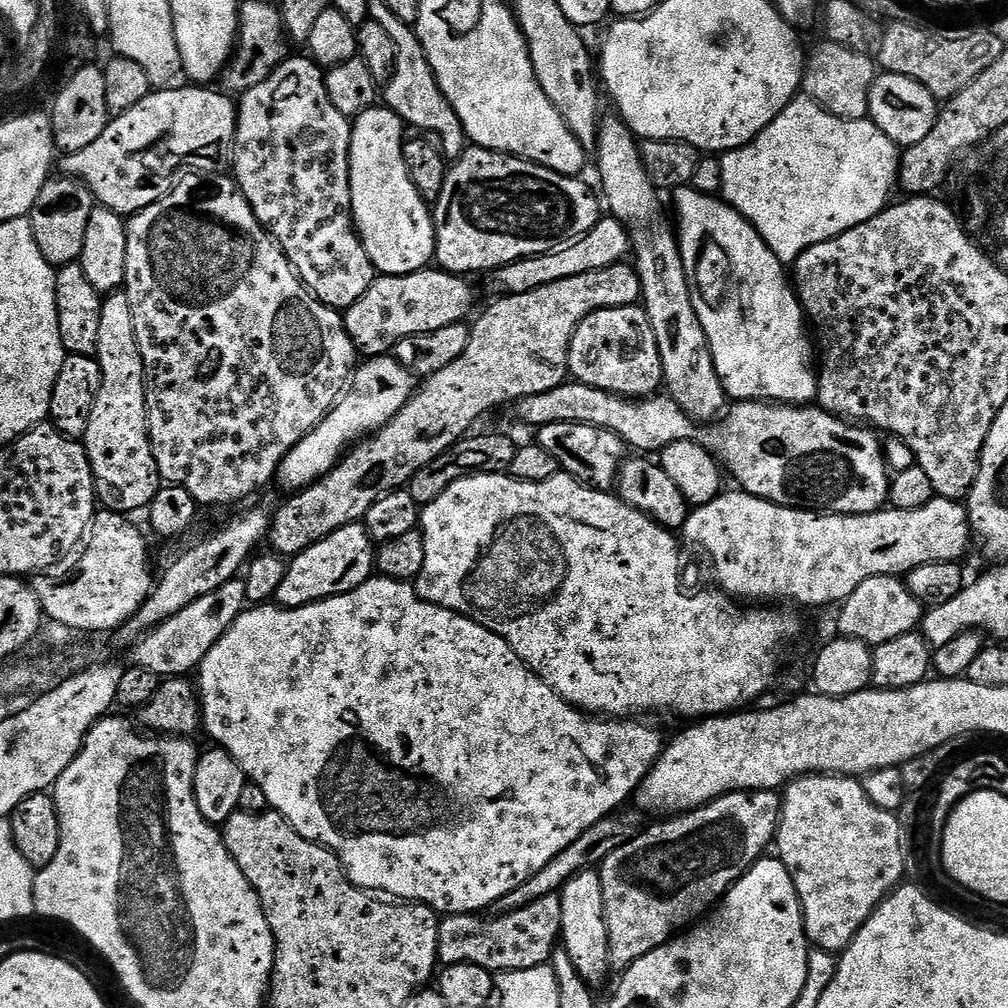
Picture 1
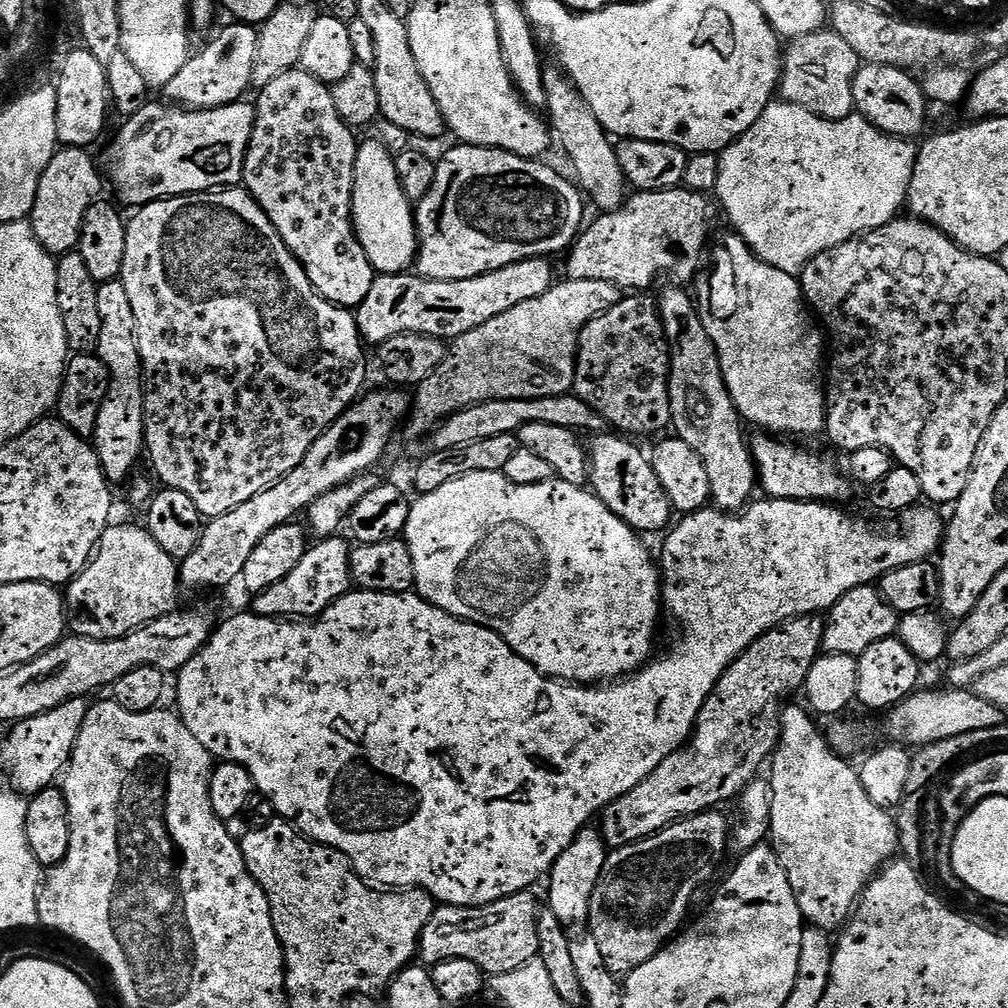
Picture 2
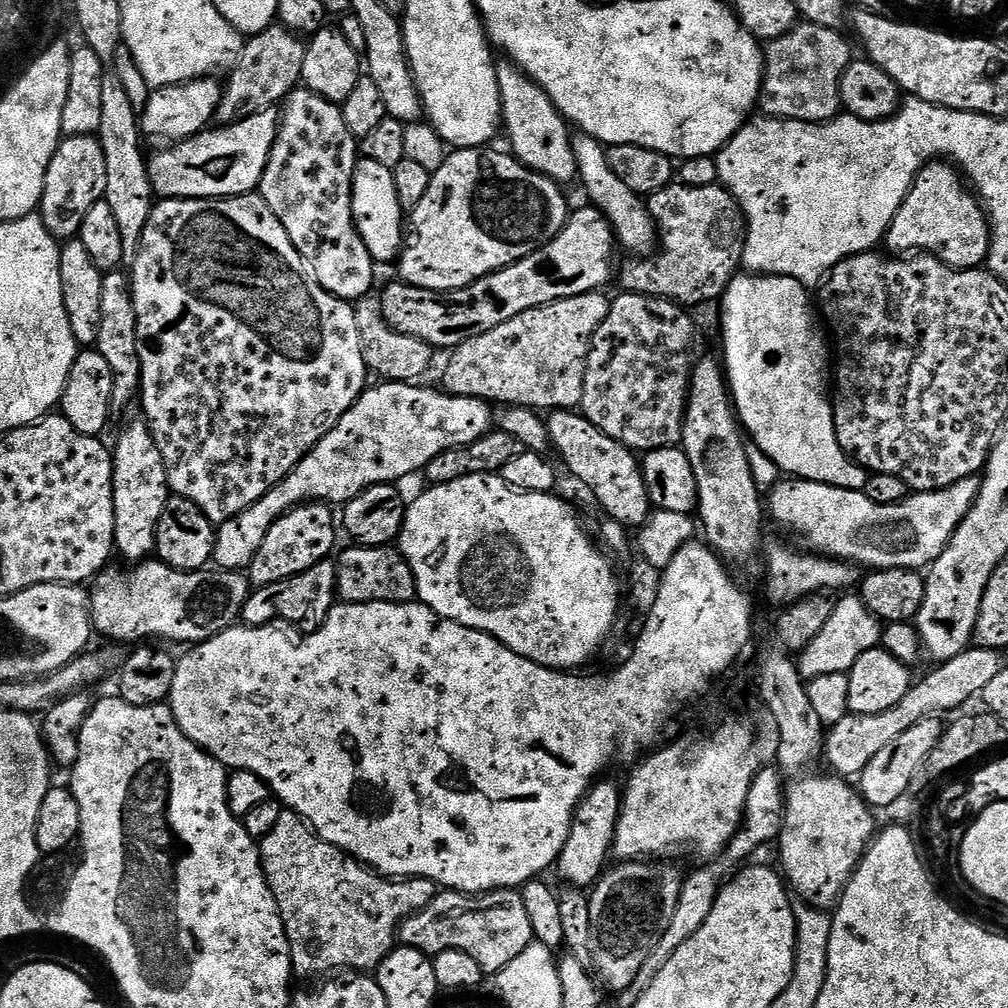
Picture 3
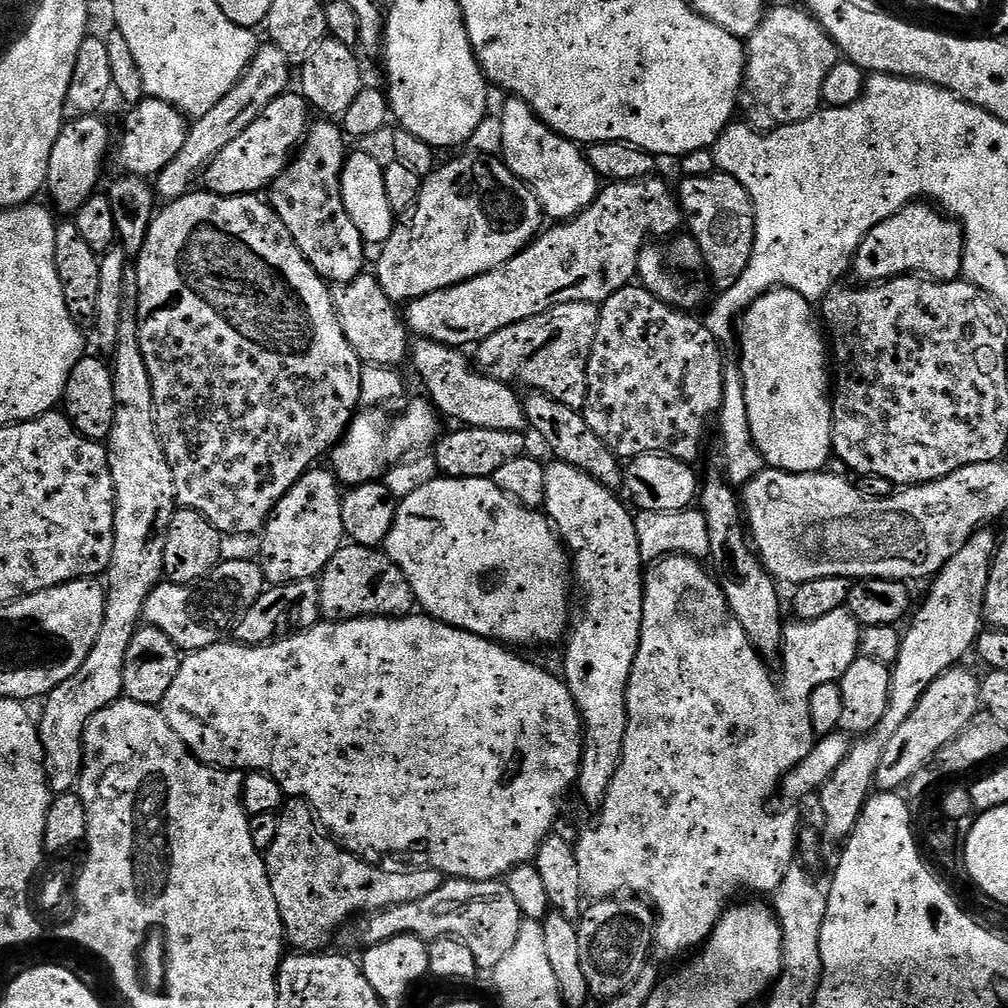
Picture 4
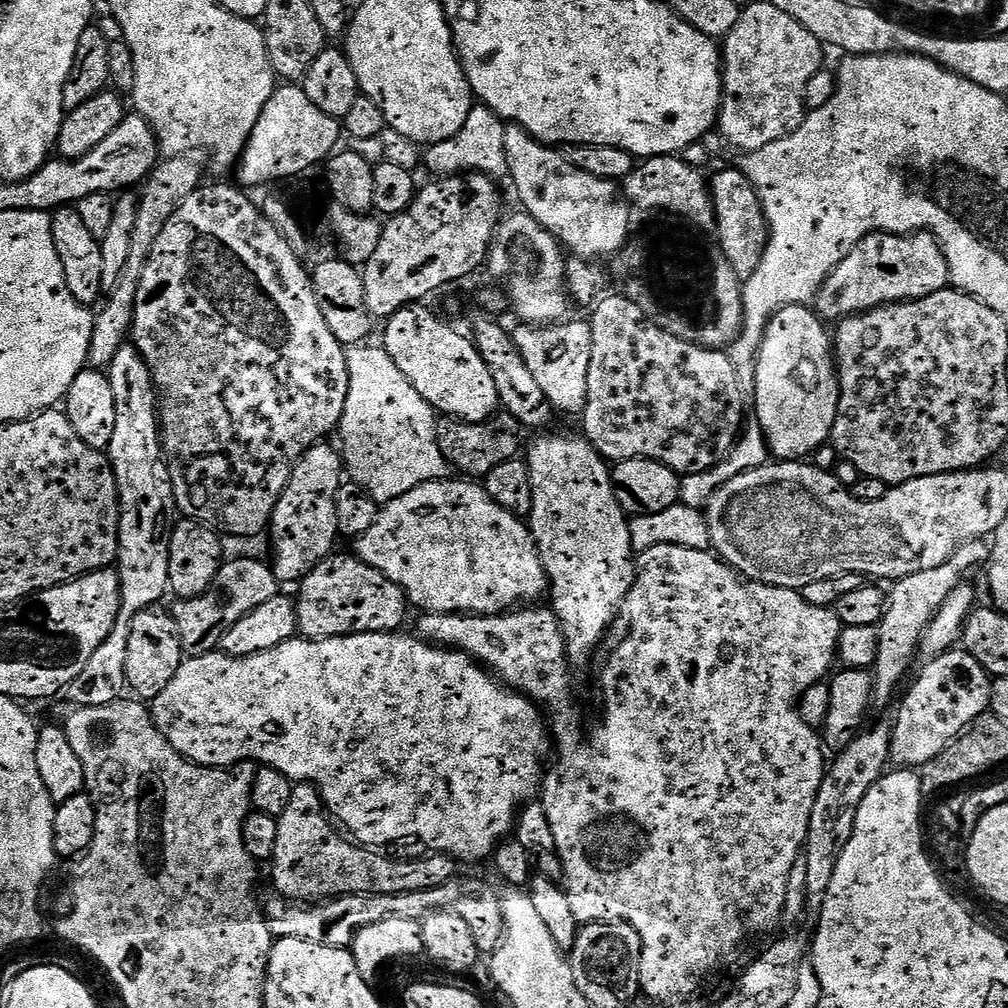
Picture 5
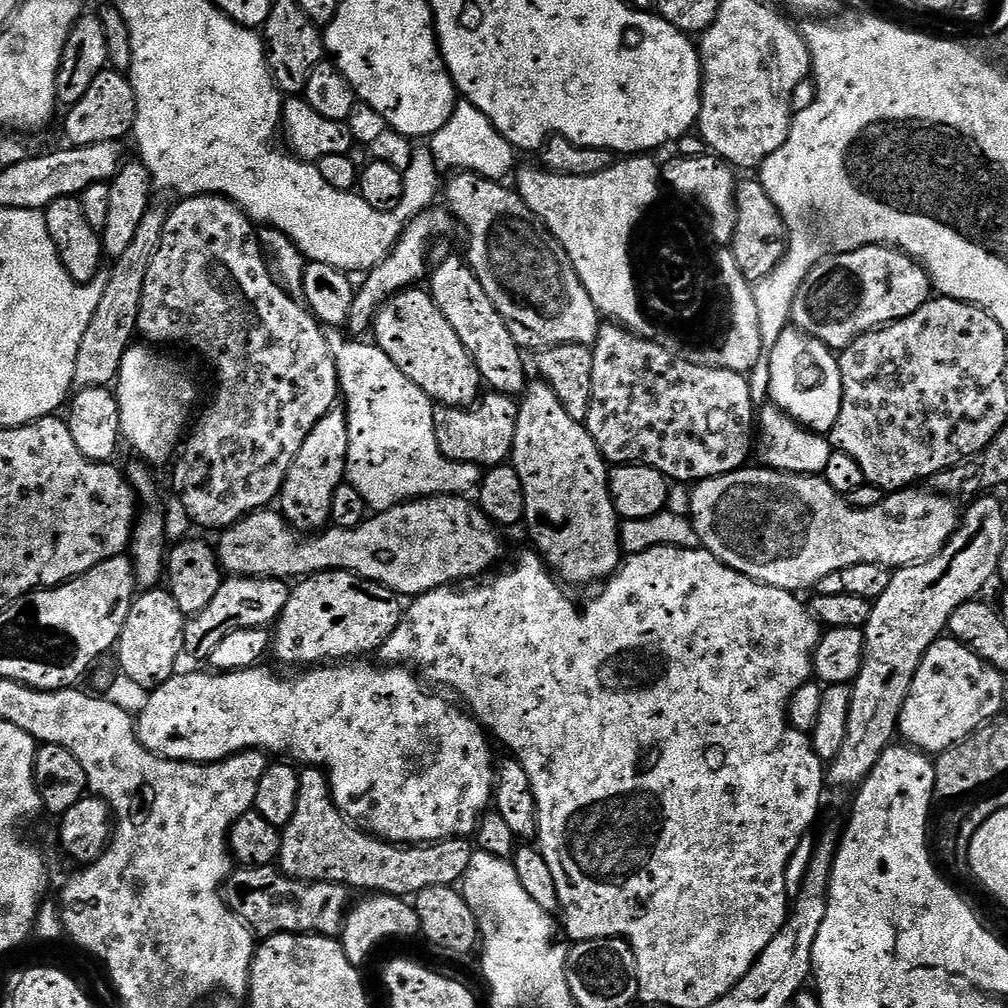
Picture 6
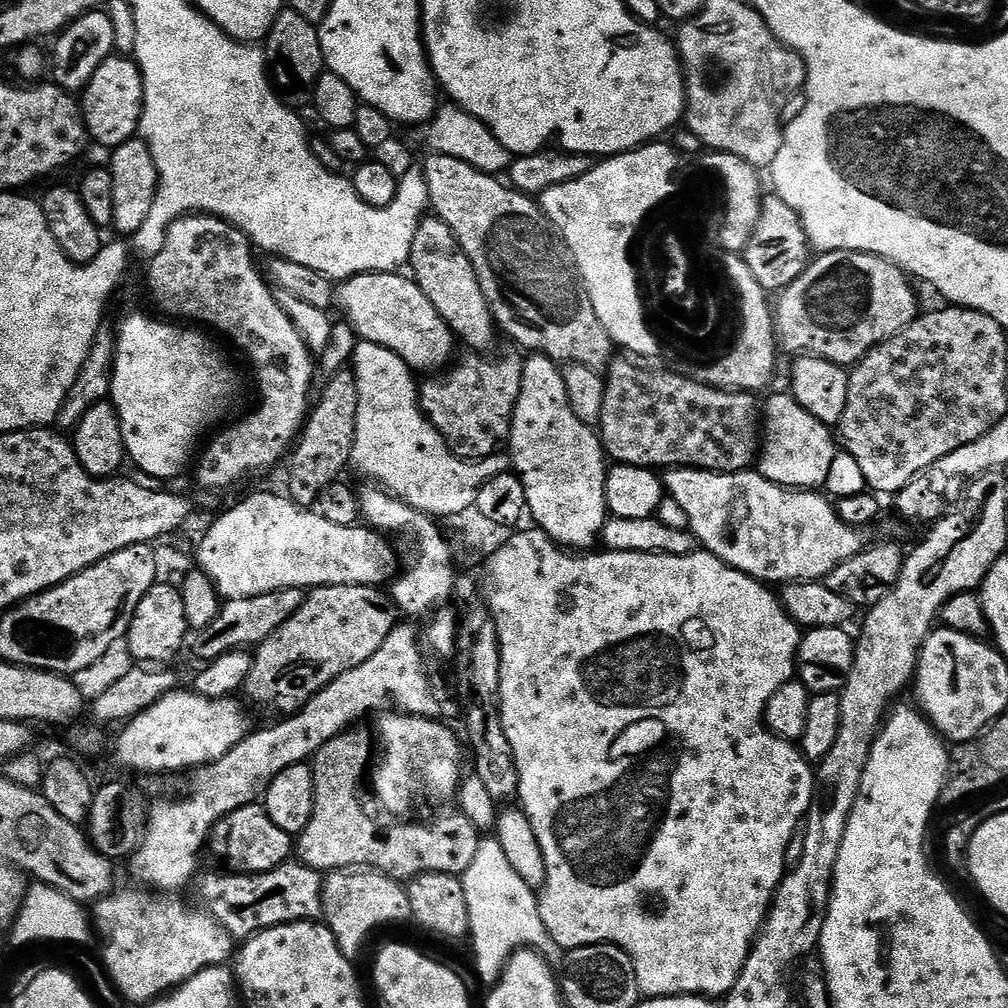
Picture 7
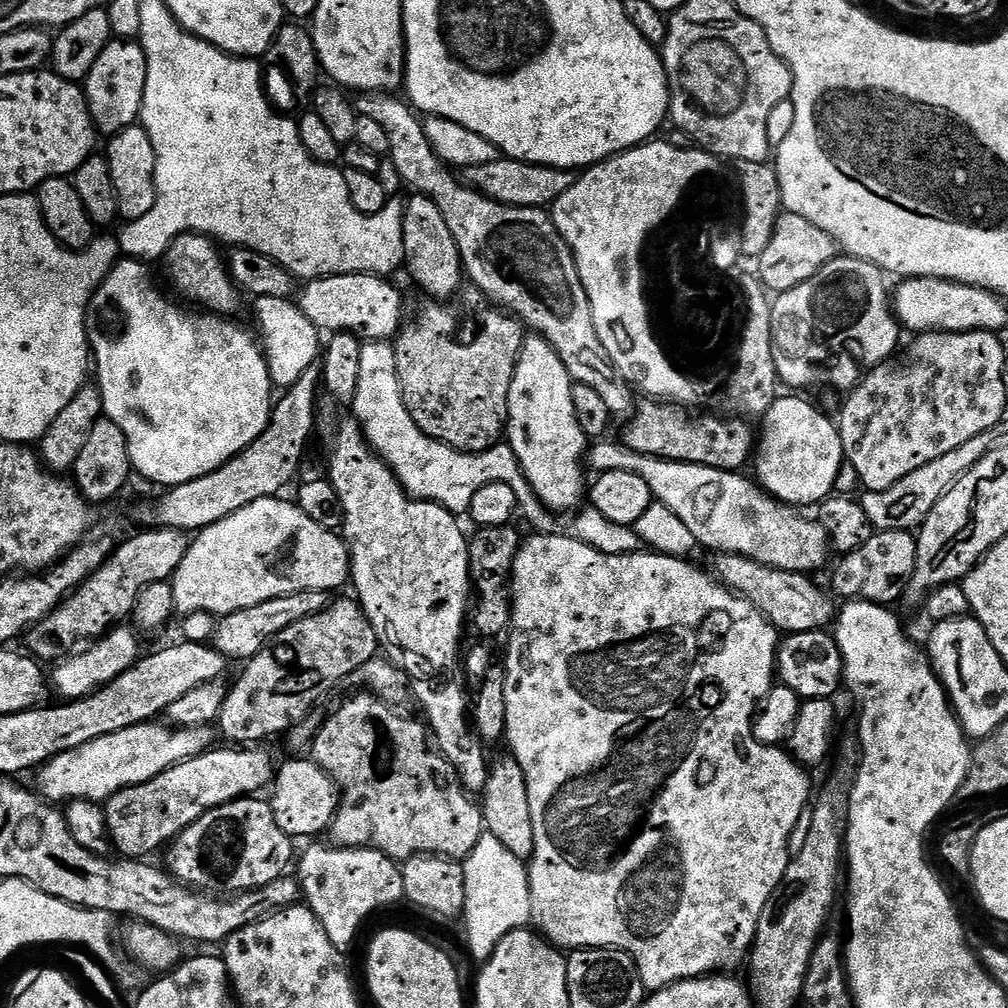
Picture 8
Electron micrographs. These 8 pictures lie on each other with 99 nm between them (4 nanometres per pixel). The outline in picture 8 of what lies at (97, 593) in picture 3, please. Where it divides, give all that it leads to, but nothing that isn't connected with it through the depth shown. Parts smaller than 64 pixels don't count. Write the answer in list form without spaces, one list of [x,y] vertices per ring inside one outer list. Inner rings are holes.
[[[296,592],[292,596],[270,598],[270,602],[262,602],[258,606],[238,610],[229,616],[221,616],[210,641],[211,647],[221,652],[229,661],[247,662],[256,657],[269,640],[273,640],[279,632],[286,630],[286,626],[307,616],[316,616],[323,608],[328,607],[329,603],[330,596],[327,592]]]

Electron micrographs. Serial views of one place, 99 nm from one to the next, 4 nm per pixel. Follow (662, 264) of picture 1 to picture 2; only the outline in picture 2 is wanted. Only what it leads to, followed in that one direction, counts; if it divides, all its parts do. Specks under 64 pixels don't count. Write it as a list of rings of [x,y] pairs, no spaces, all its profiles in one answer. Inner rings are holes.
[[[671,287],[658,296],[662,326],[666,330],[668,349],[672,351],[672,365],[668,379],[670,414],[672,415],[671,427],[676,428],[675,435],[678,439],[686,442],[686,446],[690,446],[694,450],[694,454],[698,454],[698,458],[702,458],[702,466],[706,466],[706,474],[710,477],[711,503],[722,512],[736,514],[748,507],[753,499],[752,491],[757,491],[756,462],[752,458],[749,441],[747,439],[744,441],[745,425],[742,423],[739,410],[730,398],[730,390],[724,381],[718,350],[714,346],[710,334],[706,334],[701,313],[698,308],[696,312],[695,302],[684,293],[683,287]]]

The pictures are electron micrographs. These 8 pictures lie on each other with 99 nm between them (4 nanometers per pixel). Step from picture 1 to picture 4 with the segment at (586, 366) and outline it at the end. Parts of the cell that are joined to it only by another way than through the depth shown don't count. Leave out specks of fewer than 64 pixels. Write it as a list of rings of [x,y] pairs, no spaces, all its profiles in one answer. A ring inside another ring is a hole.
[[[629,286],[618,290],[618,294],[611,296],[600,305],[600,321],[598,322],[598,334],[594,334],[594,346],[590,350],[590,362],[588,363],[588,400],[582,409],[586,422],[602,442],[621,461],[627,462],[635,456],[642,454],[658,454],[673,456],[679,460],[696,462],[700,451],[704,448],[704,439],[708,436],[708,419],[719,417],[722,406],[722,394],[724,393],[724,379],[722,378],[722,366],[726,359],[722,354],[722,345],[716,341],[714,334],[704,325],[703,319],[695,320],[692,314],[681,311],[660,299],[653,291],[644,286]]]

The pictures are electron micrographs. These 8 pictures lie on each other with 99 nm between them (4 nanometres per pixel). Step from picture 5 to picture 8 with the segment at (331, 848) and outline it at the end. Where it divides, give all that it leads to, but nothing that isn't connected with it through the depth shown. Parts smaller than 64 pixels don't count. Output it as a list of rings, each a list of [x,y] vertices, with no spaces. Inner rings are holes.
[[[360,690],[357,696],[352,696],[349,700],[344,700],[340,704],[337,712],[332,712],[317,727],[315,736],[312,737],[310,745],[311,759],[315,760],[316,765],[335,782],[340,794],[340,805],[336,807],[336,816],[332,819],[330,827],[331,843],[337,848],[373,848],[382,854],[386,854],[391,860],[403,862],[412,856],[445,856],[447,860],[459,860],[461,862],[468,859],[468,855],[478,846],[478,838],[486,834],[484,826],[484,809],[479,803],[476,804],[471,795],[464,791],[460,775],[446,762],[446,758],[441,756],[439,751],[430,743],[429,733],[425,725],[416,720],[411,720],[408,716],[403,716],[403,711],[397,710],[393,705],[387,704],[385,700],[372,695],[367,690]]]

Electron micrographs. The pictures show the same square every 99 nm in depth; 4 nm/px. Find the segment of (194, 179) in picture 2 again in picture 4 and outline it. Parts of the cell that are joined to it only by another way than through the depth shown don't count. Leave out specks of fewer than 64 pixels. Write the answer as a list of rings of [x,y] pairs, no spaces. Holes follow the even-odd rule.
[[[289,90],[283,96],[274,98],[222,154],[212,159],[206,169],[208,176],[207,191],[218,196],[246,196],[249,194],[263,193],[274,181],[280,177],[282,170],[288,168],[293,156],[303,145],[309,131],[310,105],[299,91]]]

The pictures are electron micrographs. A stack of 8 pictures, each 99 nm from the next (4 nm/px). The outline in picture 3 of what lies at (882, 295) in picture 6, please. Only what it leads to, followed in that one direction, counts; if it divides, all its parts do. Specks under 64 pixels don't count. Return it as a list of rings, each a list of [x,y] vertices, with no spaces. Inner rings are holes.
[[[948,162],[924,165],[886,233],[886,244],[893,248],[889,248],[893,253],[937,256],[951,268],[981,267],[987,261],[989,243],[990,225],[979,199],[966,187],[961,173]]]

